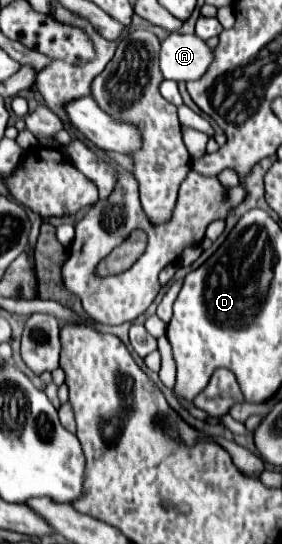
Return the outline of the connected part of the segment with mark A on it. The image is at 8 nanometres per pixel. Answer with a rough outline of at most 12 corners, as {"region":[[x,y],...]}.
{"region":[[197,35],[161,41],[165,79],[199,79],[213,51]]}

